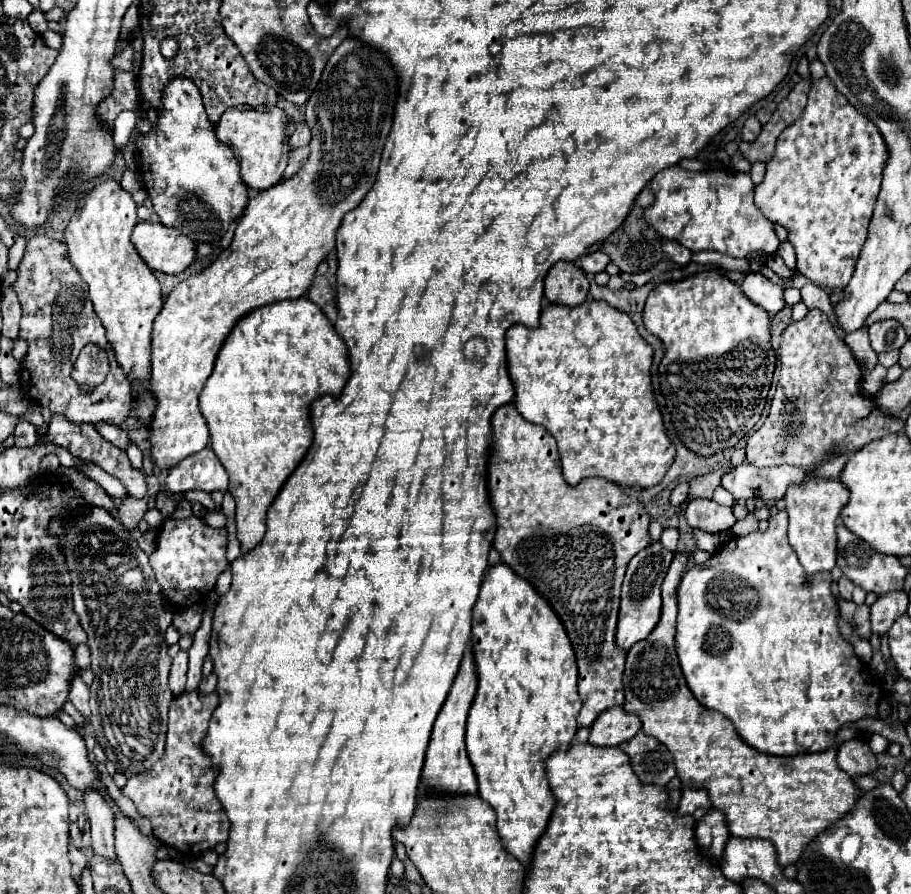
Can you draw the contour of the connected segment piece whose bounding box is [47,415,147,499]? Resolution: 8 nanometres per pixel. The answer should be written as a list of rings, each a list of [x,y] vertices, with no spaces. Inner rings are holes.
[[[53,415],[51,421],[49,421],[49,435],[47,439],[57,445],[57,447],[63,447],[63,449],[69,449],[69,453],[73,457],[81,457],[83,461],[89,461],[89,463],[95,463],[99,465],[103,471],[107,471],[109,475],[117,477],[129,491],[131,497],[135,499],[143,499],[145,493],[147,493],[147,485],[145,485],[145,473],[143,471],[137,471],[131,467],[129,459],[127,459],[127,451],[125,449],[119,449],[115,447],[111,441],[103,439],[97,429],[91,425],[91,423],[71,423],[67,421],[63,415]]]

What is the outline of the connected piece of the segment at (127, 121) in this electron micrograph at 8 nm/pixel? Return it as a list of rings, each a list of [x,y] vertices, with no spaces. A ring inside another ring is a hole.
[[[121,111],[119,117],[115,119],[113,129],[115,129],[115,145],[117,145],[117,149],[123,149],[127,145],[129,135],[131,135],[131,131],[135,127],[135,121],[137,121],[135,111]]]

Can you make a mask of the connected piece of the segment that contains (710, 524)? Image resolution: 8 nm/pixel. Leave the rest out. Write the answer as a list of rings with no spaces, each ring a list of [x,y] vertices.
[[[693,499],[685,509],[685,519],[693,529],[701,529],[707,533],[729,531],[737,519],[731,507],[719,505],[711,499]]]

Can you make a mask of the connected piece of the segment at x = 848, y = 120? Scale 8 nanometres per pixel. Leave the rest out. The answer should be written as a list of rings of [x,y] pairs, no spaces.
[[[827,77],[813,81],[803,115],[781,133],[775,157],[767,163],[765,179],[755,187],[755,205],[771,223],[787,229],[797,257],[797,271],[815,285],[843,289],[849,283],[867,241],[887,157],[885,139],[877,125],[865,119],[857,109],[849,109],[849,101],[835,91]]]

